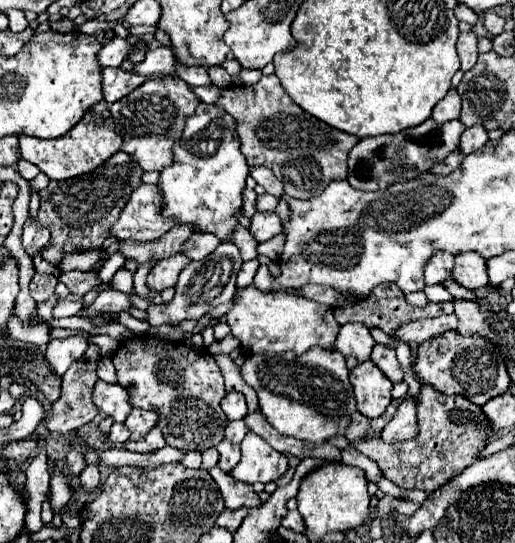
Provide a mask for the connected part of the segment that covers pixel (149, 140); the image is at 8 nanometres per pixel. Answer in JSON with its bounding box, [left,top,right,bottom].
[109,78,201,170]

